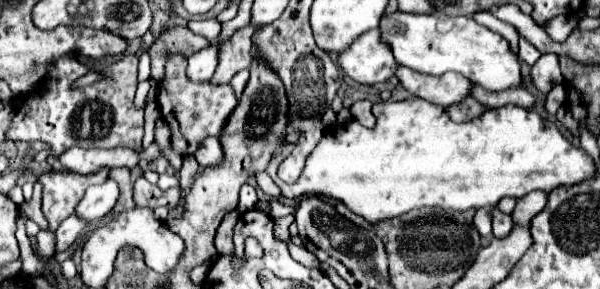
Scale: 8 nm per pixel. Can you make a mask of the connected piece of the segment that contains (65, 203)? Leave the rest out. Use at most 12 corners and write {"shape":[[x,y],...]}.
{"shape":[[109,168],[93,174],[51,170],[43,186],[49,230],[75,214],[91,184],[107,180]]}

